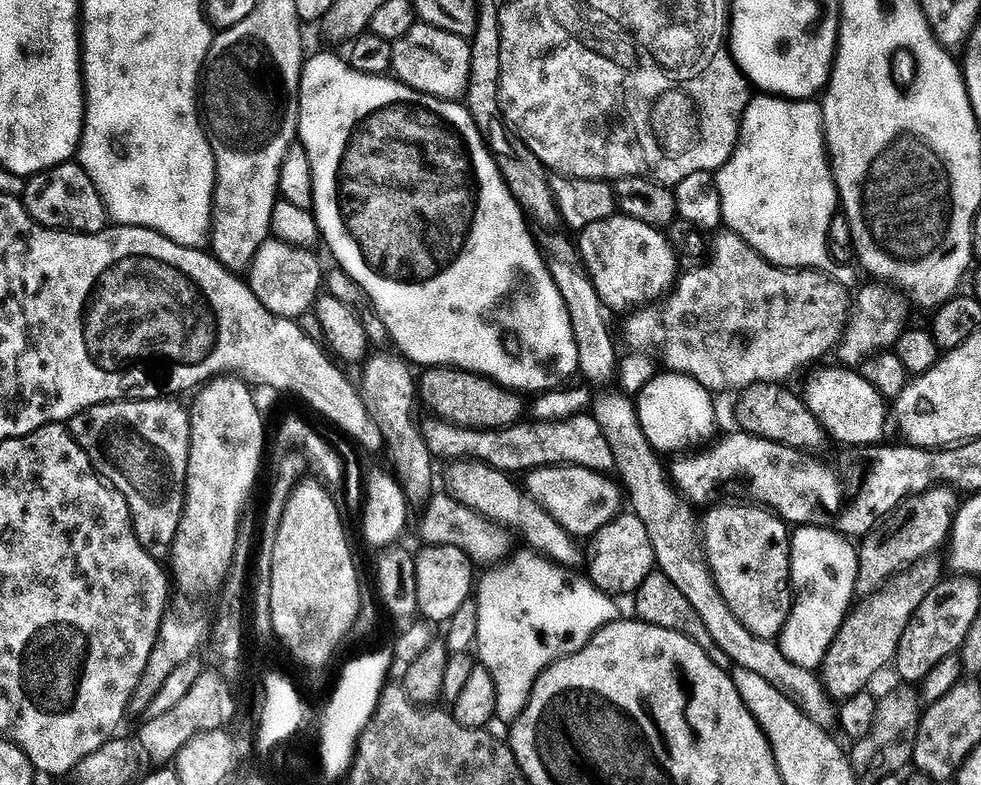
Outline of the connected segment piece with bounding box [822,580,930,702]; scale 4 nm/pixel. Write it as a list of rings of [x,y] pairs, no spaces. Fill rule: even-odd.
[[[912,580],[909,584],[900,587],[890,598],[877,597],[874,602],[876,608],[870,609],[868,616],[849,615],[840,628],[840,632],[834,638],[822,665],[824,686],[833,701],[845,702],[854,698],[859,692],[865,691],[871,685],[874,674],[889,667],[895,661],[896,652],[900,649],[900,643],[910,626],[912,617],[916,615],[917,610],[922,606],[922,602],[927,600],[929,591],[930,584],[927,584],[926,581]]]

